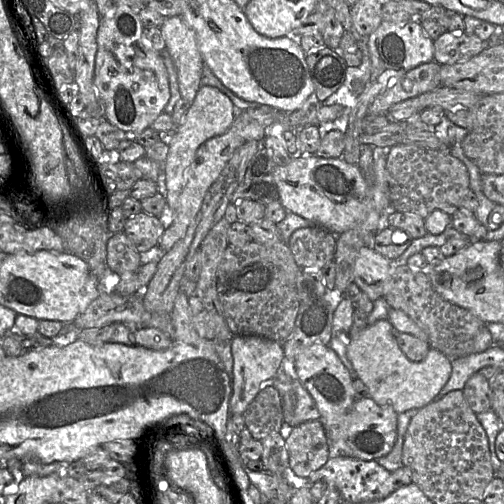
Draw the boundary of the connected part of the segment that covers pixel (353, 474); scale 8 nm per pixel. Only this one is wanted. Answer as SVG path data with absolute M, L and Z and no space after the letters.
M347 456L330 457L320 469L312 472L308 483L324 481L327 486L334 486L341 494L343 503L365 503L386 498L396 490L392 472L383 468L376 460L363 461Z

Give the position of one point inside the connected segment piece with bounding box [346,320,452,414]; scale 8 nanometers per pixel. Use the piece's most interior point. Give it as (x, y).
(392, 379)

